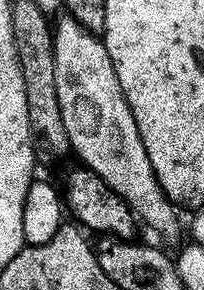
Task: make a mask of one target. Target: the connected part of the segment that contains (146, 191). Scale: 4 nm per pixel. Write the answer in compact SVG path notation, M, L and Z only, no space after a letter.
M62 16L53 26L53 57L55 58L55 92L58 95L60 114L63 126L66 127L70 151L80 160L84 167L92 170L121 198L123 198L134 215L144 224L159 232L167 241L175 241L181 234L181 226L175 211L176 207L165 192L158 186L154 168L147 157L146 147L139 136L139 128L134 114L127 104L123 88L119 86L118 75L115 74L114 63L111 62L104 41L90 30L82 27L73 16Z

